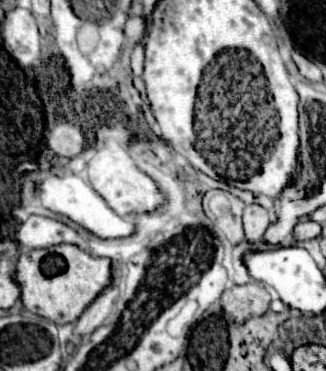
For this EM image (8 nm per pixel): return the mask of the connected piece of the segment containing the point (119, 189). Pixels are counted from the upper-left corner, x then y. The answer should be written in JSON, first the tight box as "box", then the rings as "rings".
{"box":[87,140,163,216],"rings":[[[107,140],[105,146],[95,152],[95,156],[87,164],[87,172],[89,172],[93,190],[119,216],[127,216],[133,212],[153,212],[157,206],[163,204],[163,194],[157,190],[157,184],[133,164],[127,150],[121,144],[117,144],[115,140]]]}

